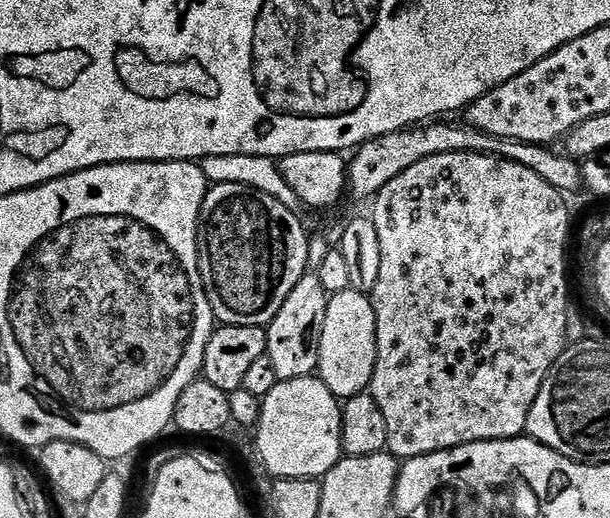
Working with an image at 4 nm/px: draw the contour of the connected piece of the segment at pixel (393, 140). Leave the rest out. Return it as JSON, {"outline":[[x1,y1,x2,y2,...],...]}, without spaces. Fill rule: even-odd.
{"outline":[[451,120,435,122,432,124,419,124,414,128,398,130,392,134,386,134,375,138,371,142,364,142,354,151,349,162,349,194,350,197,374,199,375,195,389,184,389,180,397,180,405,168,413,168,421,160,438,154,449,152,469,152,470,154,494,154,497,158,504,158,510,162,521,164,529,168,529,172,537,172,541,180,553,184,553,188,560,190,564,196,572,196,578,190,584,189,583,167,576,159,567,153,555,151,551,146,538,146,537,144,525,144,521,140,505,140,489,136,485,132,475,130,472,126,460,124,457,126]]}

